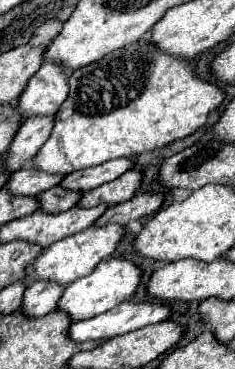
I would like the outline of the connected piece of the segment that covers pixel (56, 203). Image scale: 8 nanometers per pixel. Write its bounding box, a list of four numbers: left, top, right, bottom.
[39,184,83,214]

